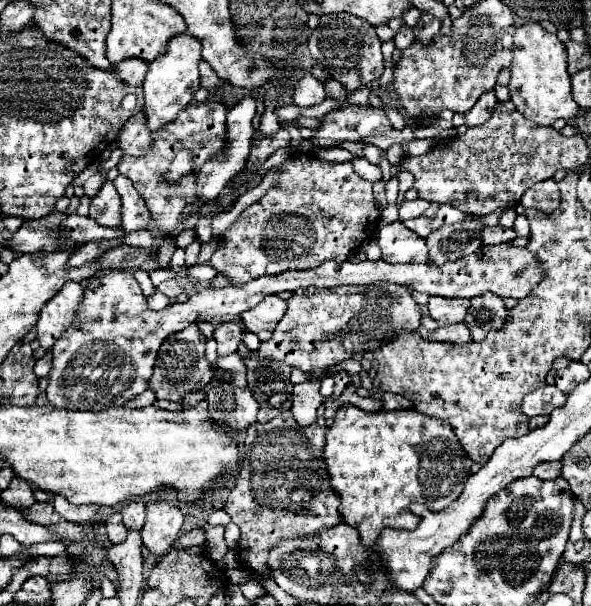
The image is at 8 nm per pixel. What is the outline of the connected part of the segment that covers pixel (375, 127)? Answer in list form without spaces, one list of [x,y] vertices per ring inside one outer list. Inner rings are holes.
[[[347,106],[323,118],[323,126],[315,130],[313,144],[317,148],[329,148],[343,140],[359,142],[369,134],[383,134],[387,130],[391,130],[391,124],[383,110]]]

